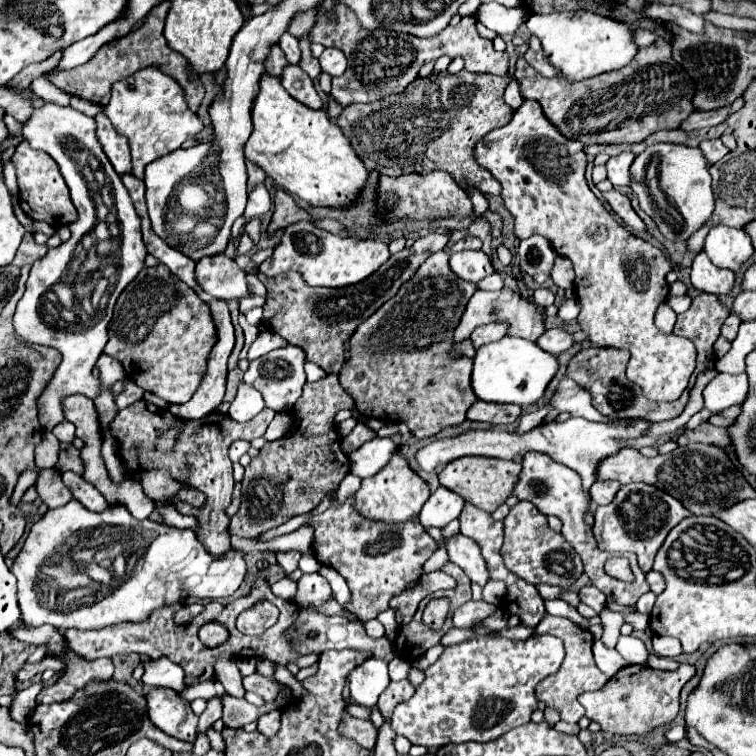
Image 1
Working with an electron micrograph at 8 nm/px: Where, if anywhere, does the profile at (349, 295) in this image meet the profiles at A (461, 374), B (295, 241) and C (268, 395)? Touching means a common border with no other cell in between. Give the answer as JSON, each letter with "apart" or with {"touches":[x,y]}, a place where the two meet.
{"A":{"touches":[397,291]},"B":{"touches":[323,286]},"C":{"touches":[299,347]}}

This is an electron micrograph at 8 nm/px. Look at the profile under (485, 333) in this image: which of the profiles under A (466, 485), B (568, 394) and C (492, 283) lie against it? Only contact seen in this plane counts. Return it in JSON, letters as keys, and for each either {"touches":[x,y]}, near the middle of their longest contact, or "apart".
{"A":"apart","B":"apart","C":"apart"}

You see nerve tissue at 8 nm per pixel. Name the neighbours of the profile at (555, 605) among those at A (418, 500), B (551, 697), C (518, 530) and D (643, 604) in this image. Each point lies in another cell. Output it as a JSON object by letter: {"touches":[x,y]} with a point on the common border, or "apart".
{"A":"apart","B":{"touches":[566,617]},"C":{"touches":[568,604]},"D":"apart"}

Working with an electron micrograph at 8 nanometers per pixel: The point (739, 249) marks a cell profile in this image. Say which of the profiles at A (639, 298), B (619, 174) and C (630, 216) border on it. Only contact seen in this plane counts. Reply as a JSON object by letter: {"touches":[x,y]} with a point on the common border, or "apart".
{"A":"apart","B":"apart","C":"apart"}

